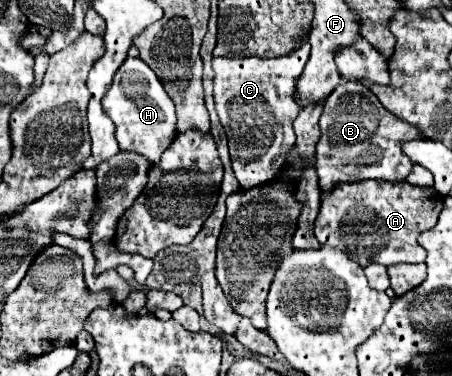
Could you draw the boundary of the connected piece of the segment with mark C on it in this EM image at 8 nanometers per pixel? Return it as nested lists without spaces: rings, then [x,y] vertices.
[[[309,44],[281,58],[213,58],[215,70],[215,106],[225,128],[229,140],[229,154],[233,160],[233,172],[239,182],[239,190],[257,188],[277,180],[277,176],[285,170],[285,156],[289,156],[289,148],[293,148],[293,120],[299,114],[297,102],[293,100],[293,88],[297,84],[297,76],[301,76],[301,68],[305,68],[305,60],[309,60]]]

